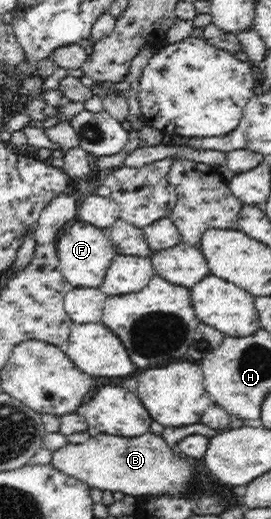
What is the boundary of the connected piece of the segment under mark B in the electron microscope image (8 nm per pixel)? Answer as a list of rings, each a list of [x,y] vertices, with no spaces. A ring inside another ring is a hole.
[[[147,431],[141,436],[113,436],[105,433],[90,436],[82,444],[69,443],[53,451],[50,462],[67,476],[82,480],[87,486],[112,493],[121,492],[129,499],[139,496],[185,495],[190,492],[193,467],[176,448]]]

